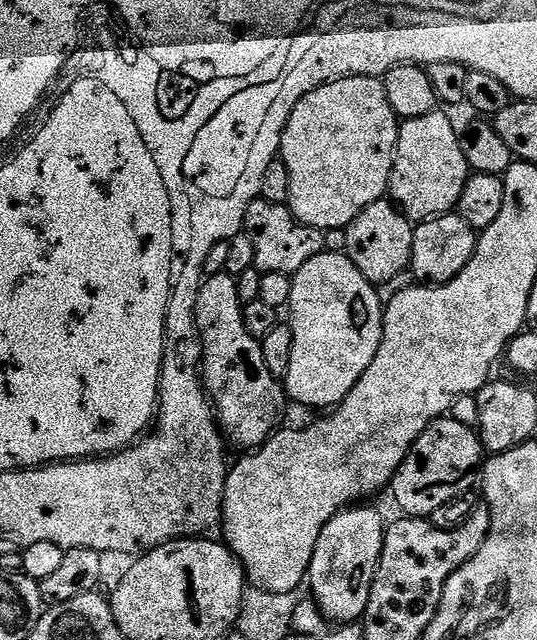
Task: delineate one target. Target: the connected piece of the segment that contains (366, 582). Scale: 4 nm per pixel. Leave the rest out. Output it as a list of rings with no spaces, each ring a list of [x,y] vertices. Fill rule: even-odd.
[[[355,504],[338,511],[320,532],[316,552],[312,552],[308,587],[322,617],[330,624],[354,624],[368,608],[378,561],[384,548],[387,523],[370,507]]]

